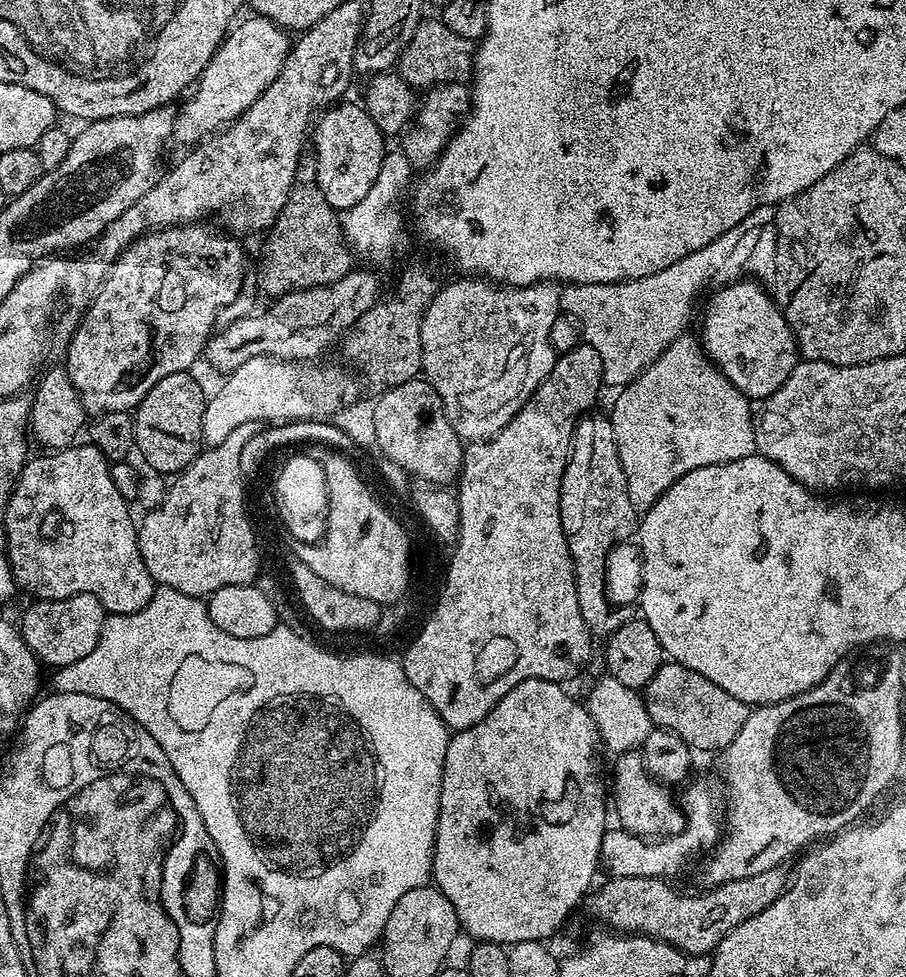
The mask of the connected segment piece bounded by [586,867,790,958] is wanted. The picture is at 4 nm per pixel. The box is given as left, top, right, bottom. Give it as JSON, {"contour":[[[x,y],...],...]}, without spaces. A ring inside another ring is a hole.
{"contour":[[[783,867],[762,870],[762,874],[754,874],[754,878],[738,878],[718,884],[697,896],[671,888],[667,879],[658,876],[614,876],[605,879],[605,884],[587,897],[586,908],[588,904],[589,914],[601,920],[613,933],[649,936],[652,940],[664,940],[689,958],[707,957],[716,951],[722,938],[726,938],[734,926],[742,926],[746,918],[754,918],[754,914],[762,914],[770,902],[778,902],[790,883],[789,873],[784,871]]]}

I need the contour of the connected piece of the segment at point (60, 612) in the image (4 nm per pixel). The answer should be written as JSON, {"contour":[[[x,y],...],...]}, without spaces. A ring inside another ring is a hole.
{"contour":[[[74,594],[70,598],[57,600],[33,599],[32,605],[18,619],[20,636],[30,646],[41,665],[55,670],[70,666],[70,662],[78,662],[78,658],[86,658],[94,646],[98,646],[98,638],[104,629],[106,613],[102,602],[94,598],[94,594]]]}

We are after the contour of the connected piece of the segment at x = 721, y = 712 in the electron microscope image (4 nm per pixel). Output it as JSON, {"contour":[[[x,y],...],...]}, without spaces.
{"contour":[[[675,662],[662,665],[658,674],[654,674],[654,678],[650,678],[648,685],[642,689],[642,695],[653,725],[678,734],[678,738],[686,741],[688,747],[697,753],[723,752],[734,738],[738,738],[738,730],[746,726],[750,711],[749,705],[734,698],[734,694],[726,694],[722,686],[714,686],[714,682],[698,674],[698,670],[690,670]]]}

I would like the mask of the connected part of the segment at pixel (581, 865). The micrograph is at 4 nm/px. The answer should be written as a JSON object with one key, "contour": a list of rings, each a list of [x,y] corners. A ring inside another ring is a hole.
{"contour":[[[527,680],[526,682],[518,682],[518,686],[514,686],[514,690],[510,690],[505,694],[505,696],[488,711],[484,720],[479,720],[474,726],[470,726],[469,728],[459,729],[459,731],[449,739],[448,745],[446,746],[446,762],[442,770],[440,817],[436,823],[436,845],[432,847],[431,883],[439,888],[442,894],[446,894],[446,898],[450,898],[450,902],[454,906],[454,914],[458,914],[458,922],[460,923],[461,929],[463,929],[465,933],[469,932],[474,938],[473,941],[502,944],[505,946],[511,946],[518,942],[530,942],[531,940],[544,942],[549,939],[547,936],[554,935],[555,932],[567,922],[568,915],[570,915],[579,904],[581,907],[582,901],[589,895],[590,889],[593,887],[592,879],[595,878],[596,872],[598,873],[598,869],[600,868],[600,851],[602,850],[602,838],[606,831],[606,825],[609,823],[609,821],[607,822],[608,816],[610,820],[610,800],[606,795],[606,780],[604,784],[603,778],[600,777],[600,752],[602,753],[600,731],[594,726],[587,707],[585,707],[581,701],[579,704],[579,702],[564,689],[564,686],[561,686],[555,680]]]}

